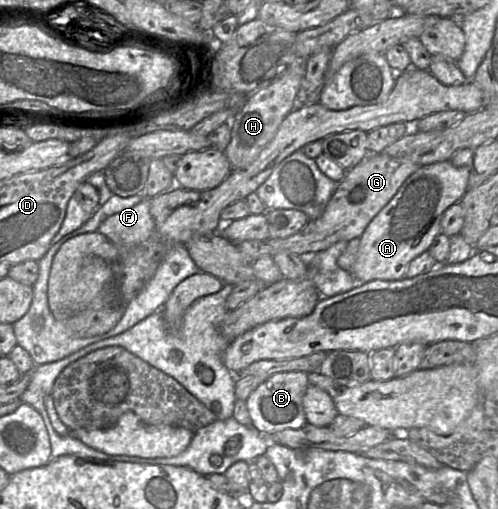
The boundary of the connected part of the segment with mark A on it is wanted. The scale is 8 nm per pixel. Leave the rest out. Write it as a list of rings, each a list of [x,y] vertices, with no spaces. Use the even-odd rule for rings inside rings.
[[[449,160],[421,166],[401,185],[394,197],[371,220],[362,236],[351,274],[359,282],[372,280],[393,281],[405,277],[409,263],[428,251],[434,238],[441,233],[443,213],[453,204],[460,202],[468,190],[469,169],[456,167]]]

